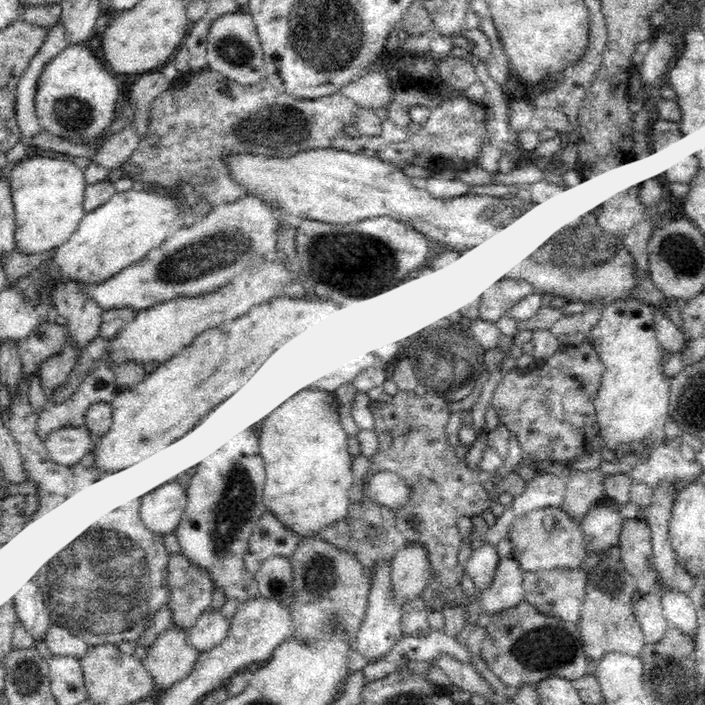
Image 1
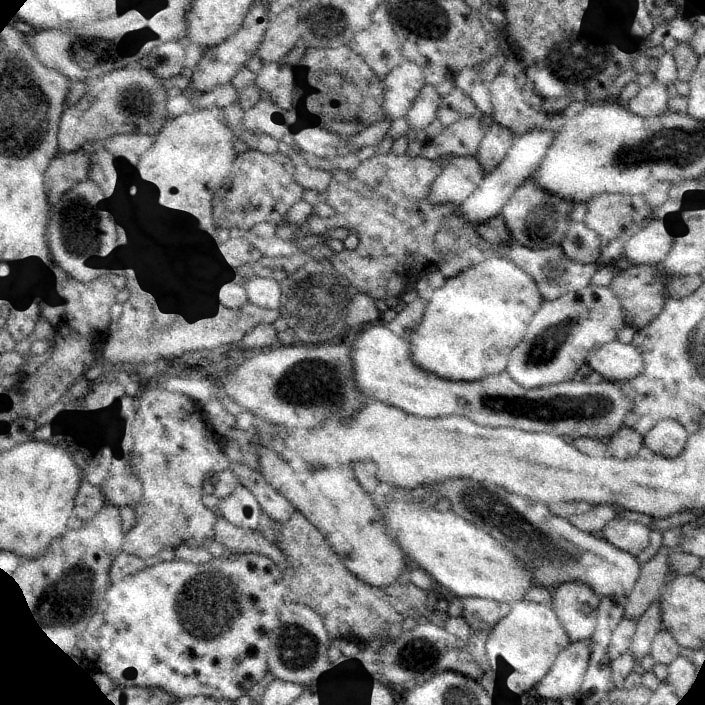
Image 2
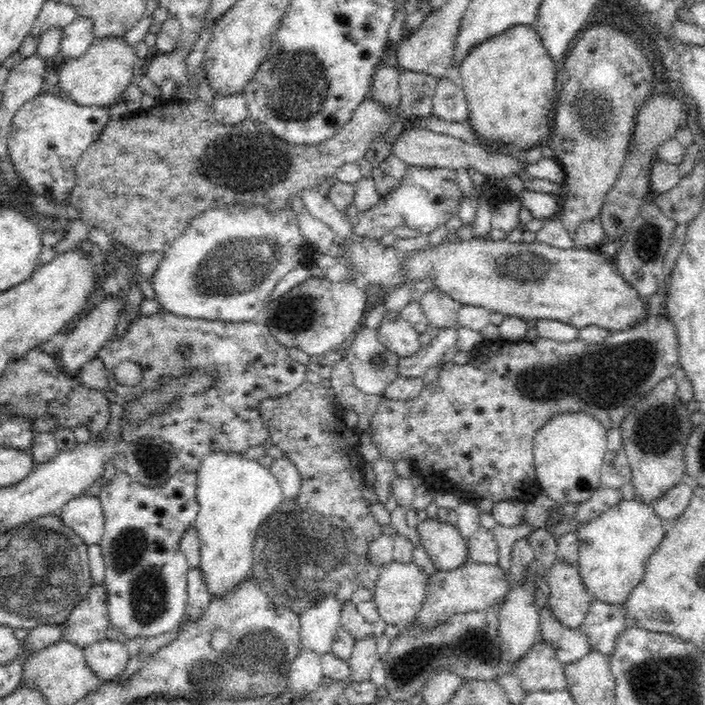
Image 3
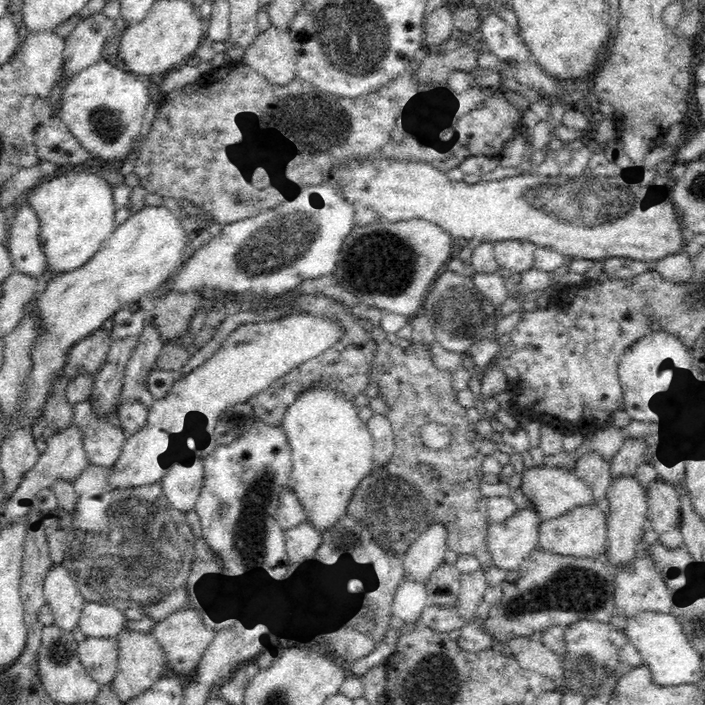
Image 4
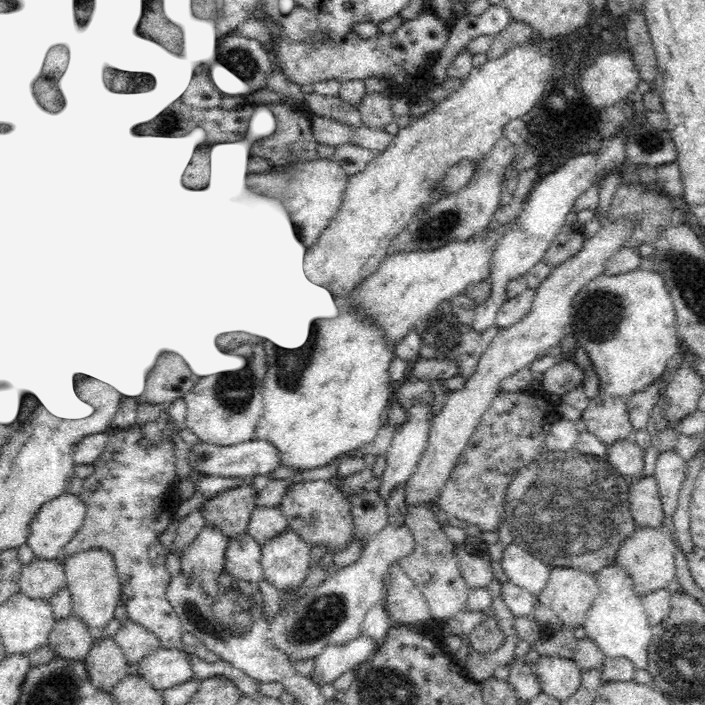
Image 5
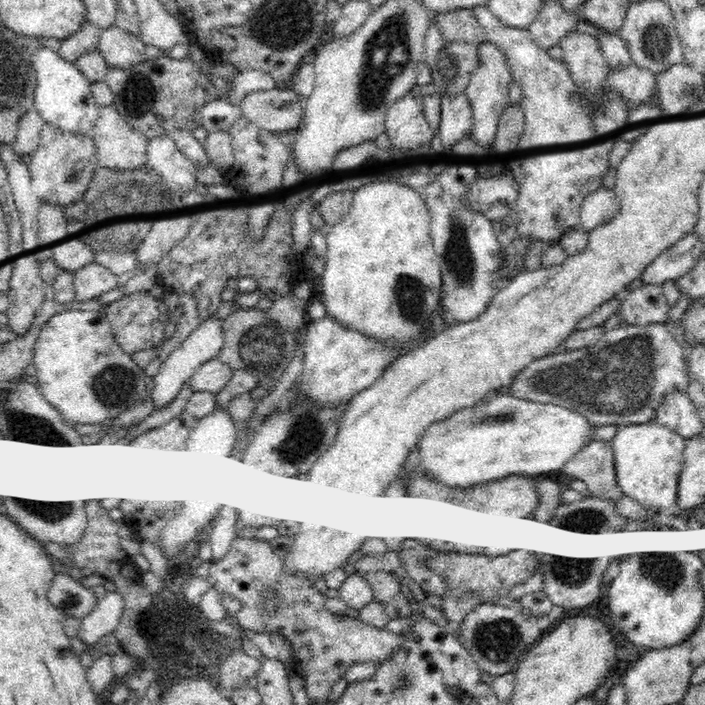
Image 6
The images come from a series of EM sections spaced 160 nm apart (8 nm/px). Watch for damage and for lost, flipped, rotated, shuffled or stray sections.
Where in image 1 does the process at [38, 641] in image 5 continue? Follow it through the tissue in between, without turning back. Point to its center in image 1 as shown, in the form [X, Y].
[28, 691]

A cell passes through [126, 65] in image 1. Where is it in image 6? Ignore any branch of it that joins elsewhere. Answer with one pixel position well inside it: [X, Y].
[572, 659]

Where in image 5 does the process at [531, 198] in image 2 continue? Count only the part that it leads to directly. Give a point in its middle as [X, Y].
[317, 511]

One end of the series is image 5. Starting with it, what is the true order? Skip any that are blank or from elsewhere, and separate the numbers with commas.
5, 6, 2, 1, 4, 3

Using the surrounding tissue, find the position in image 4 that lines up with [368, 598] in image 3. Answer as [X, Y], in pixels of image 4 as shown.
[463, 549]

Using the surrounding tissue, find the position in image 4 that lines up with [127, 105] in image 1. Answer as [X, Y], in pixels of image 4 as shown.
[156, 103]

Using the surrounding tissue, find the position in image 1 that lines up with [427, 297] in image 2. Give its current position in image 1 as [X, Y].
[368, 431]

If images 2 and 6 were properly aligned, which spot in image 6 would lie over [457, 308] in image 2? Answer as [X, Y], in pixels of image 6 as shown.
[367, 248]

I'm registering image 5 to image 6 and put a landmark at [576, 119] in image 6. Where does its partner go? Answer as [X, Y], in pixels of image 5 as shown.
[106, 567]

